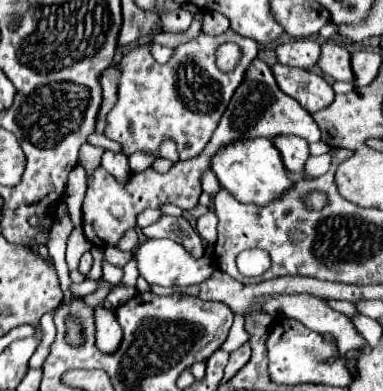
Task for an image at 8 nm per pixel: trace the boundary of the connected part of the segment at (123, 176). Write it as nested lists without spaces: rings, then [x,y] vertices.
[[[106,151],[106,153],[102,155],[102,167],[104,167],[112,177],[116,177],[116,181],[120,181],[120,183],[128,181],[128,177],[130,177],[128,157],[124,157],[122,153]]]

